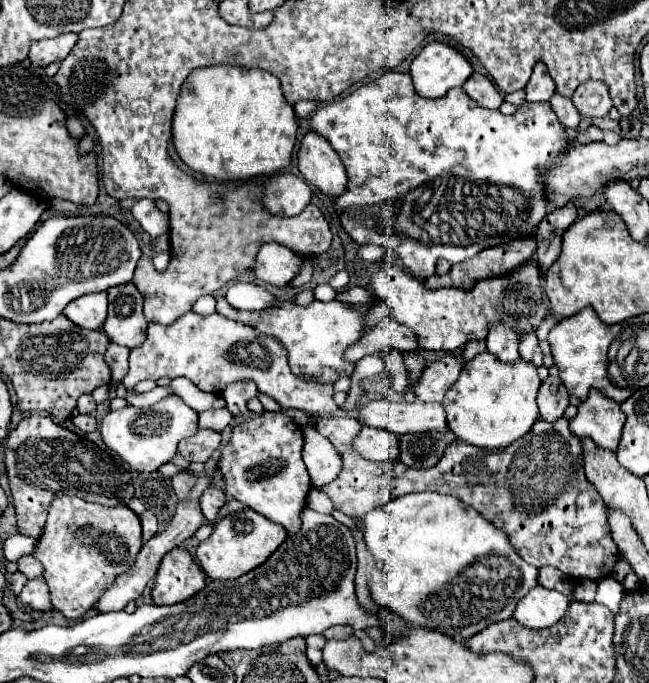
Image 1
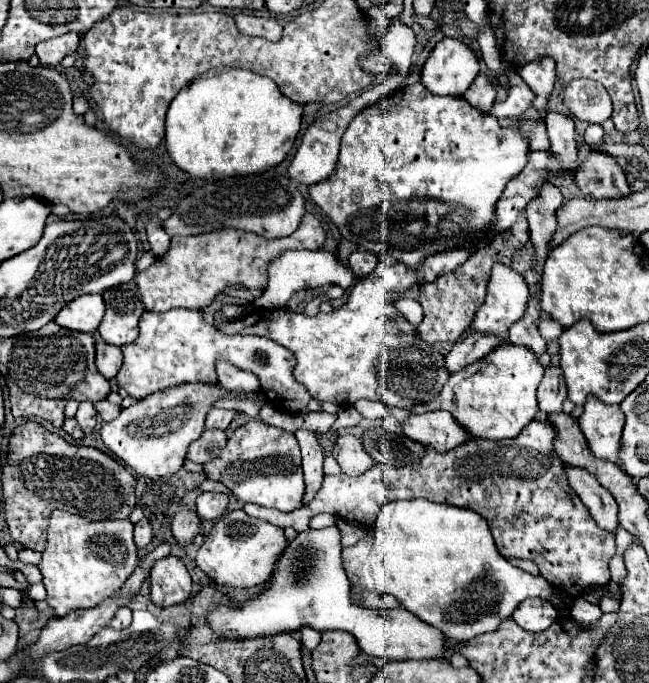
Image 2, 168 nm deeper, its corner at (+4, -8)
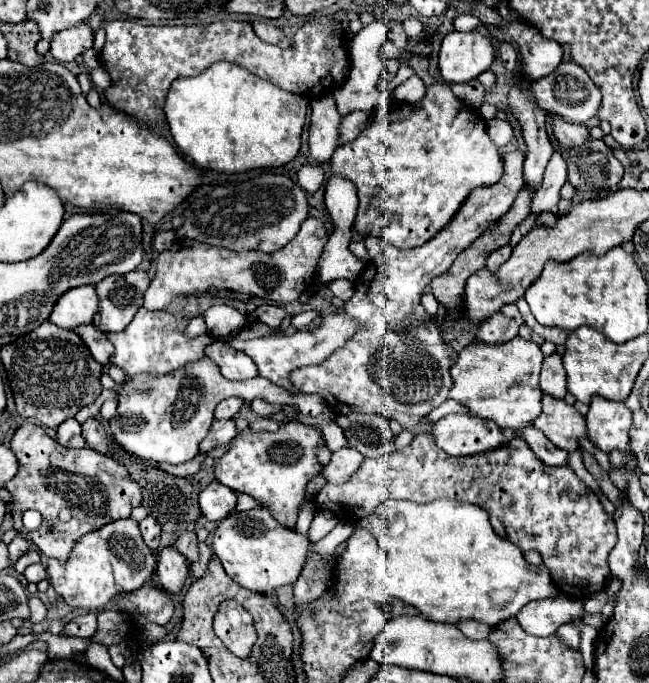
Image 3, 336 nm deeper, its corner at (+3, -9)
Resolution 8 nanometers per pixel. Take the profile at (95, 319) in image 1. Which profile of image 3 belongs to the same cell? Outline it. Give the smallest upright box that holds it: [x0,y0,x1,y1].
[50,284,98,330]

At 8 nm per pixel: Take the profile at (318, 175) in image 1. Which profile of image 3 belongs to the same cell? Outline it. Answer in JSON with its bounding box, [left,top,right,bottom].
[310,94,342,164]

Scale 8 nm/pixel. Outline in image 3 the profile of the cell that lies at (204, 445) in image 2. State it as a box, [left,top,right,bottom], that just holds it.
[200,420,236,452]

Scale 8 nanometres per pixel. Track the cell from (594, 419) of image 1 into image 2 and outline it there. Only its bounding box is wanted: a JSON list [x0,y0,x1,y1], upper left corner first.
[579,397,625,461]

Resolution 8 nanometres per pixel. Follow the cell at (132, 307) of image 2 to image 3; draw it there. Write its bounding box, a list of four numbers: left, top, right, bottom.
[92,270,148,332]

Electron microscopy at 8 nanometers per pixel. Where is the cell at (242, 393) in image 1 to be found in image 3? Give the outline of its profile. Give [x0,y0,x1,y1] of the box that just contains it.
[206,340,258,380]

